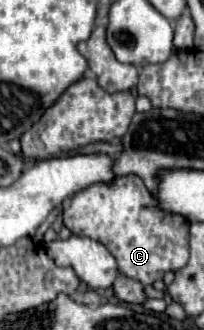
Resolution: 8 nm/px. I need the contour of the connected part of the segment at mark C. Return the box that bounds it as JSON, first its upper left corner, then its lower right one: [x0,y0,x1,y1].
[64,174,188,286]

